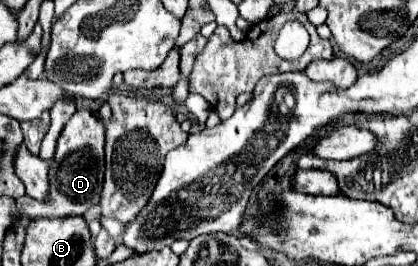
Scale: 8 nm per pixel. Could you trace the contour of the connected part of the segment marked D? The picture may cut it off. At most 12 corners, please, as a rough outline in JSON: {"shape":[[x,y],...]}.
{"shape":[[77,110],[57,140],[45,200],[23,216],[85,214],[105,178],[103,122]]}

